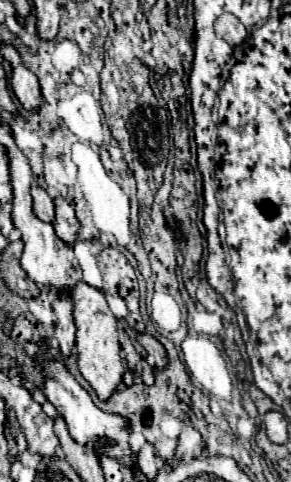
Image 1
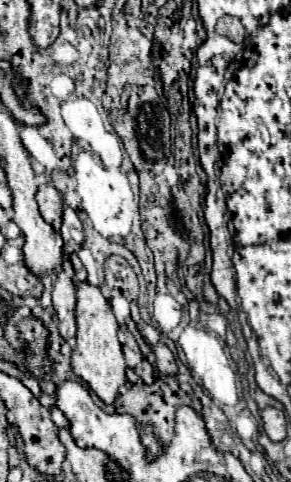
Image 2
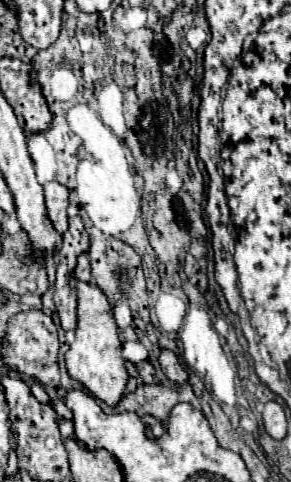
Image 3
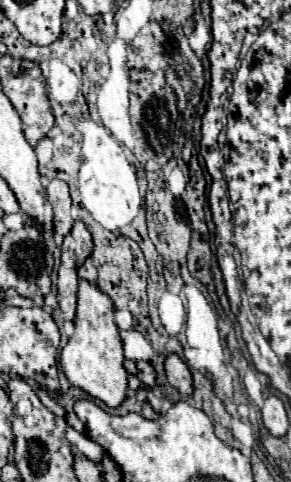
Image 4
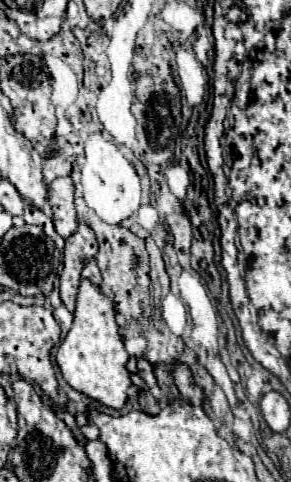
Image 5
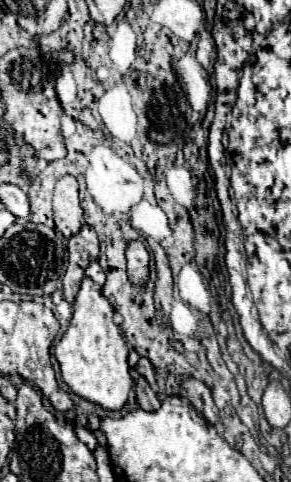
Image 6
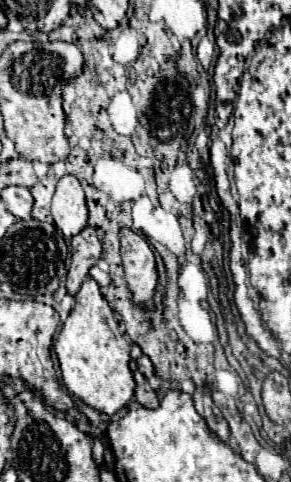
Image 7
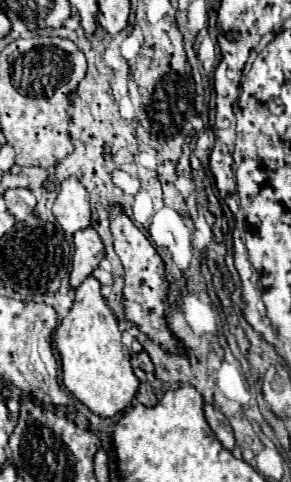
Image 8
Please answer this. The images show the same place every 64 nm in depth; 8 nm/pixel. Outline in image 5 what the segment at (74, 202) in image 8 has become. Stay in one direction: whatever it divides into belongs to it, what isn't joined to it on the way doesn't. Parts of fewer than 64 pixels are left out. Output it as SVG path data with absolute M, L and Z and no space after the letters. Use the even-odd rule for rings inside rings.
M70 176L56 178L52 182L50 206L54 210L54 226L62 238L68 238L78 228L76 206L74 206L74 182Z

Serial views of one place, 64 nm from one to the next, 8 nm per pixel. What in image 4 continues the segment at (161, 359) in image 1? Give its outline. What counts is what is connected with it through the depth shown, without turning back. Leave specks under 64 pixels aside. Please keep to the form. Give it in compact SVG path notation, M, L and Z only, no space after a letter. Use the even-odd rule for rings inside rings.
M176 354L166 358L166 376L168 382L182 394L182 398L190 398L192 396L192 374L186 366L184 360L180 360Z

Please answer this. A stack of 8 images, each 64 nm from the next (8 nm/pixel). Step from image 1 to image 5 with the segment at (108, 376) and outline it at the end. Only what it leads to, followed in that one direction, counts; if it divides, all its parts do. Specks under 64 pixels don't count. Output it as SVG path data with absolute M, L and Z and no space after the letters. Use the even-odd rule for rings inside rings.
M82 280L74 310L74 324L56 350L56 362L64 380L80 394L98 400L108 408L120 410L126 404L126 390L132 386L130 372L126 370L128 352L124 348L118 324L114 320L114 304L90 280Z

